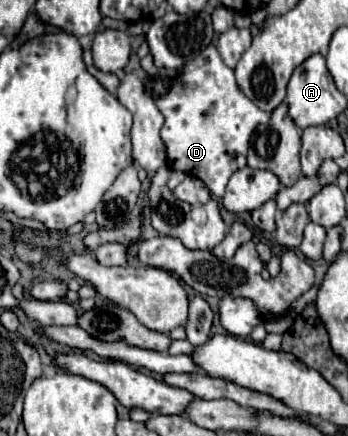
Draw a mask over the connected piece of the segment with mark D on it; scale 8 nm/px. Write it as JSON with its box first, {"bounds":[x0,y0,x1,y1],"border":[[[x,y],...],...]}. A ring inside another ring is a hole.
{"bounds":[157,45,271,197],"border":[[[209,45],[197,59],[189,61],[167,95],[157,101],[159,111],[165,117],[161,139],[167,147],[167,161],[171,169],[185,171],[201,179],[213,197],[223,197],[229,177],[247,165],[249,137],[257,125],[269,123],[271,113],[259,109],[245,97],[235,81],[233,69],[229,69],[217,49]]]}

